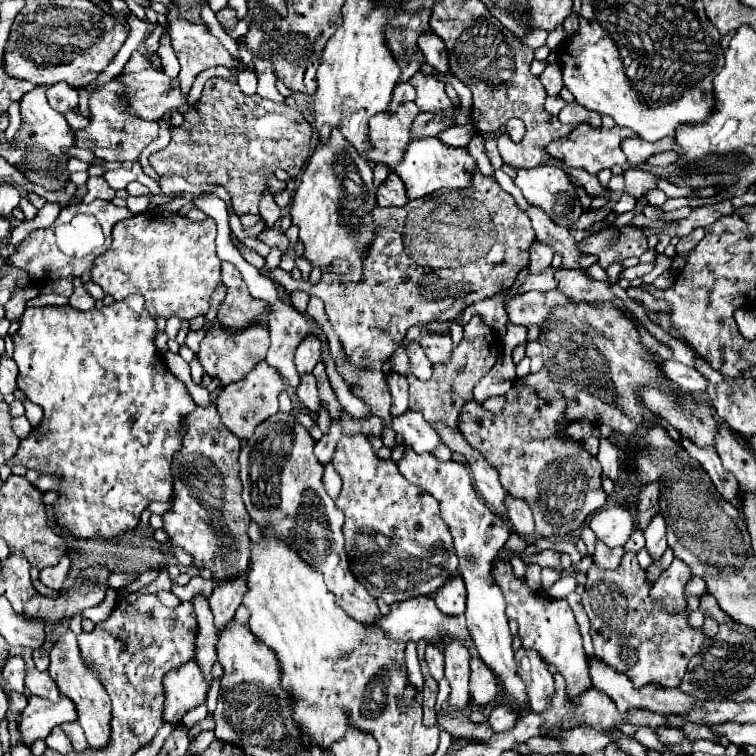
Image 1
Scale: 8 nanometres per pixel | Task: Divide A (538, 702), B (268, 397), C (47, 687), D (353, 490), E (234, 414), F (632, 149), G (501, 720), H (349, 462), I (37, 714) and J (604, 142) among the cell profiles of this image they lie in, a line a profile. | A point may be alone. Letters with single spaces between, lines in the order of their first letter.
A
B E
C
D H
F
G
I
J

